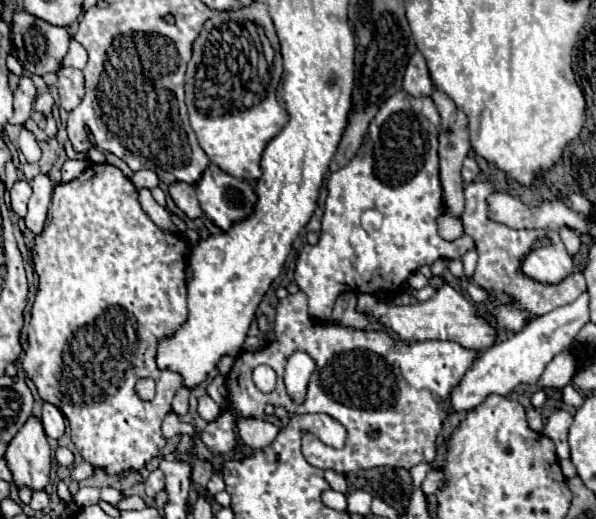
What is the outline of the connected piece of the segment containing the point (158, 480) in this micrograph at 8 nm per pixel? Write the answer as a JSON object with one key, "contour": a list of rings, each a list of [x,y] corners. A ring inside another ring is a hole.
{"contour":[[[160,469],[152,471],[144,485],[146,485],[146,495],[148,497],[154,497],[158,491],[162,491],[164,489],[164,475],[162,475],[162,471]]]}

